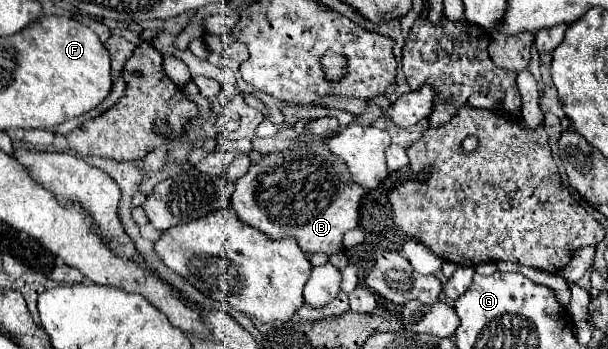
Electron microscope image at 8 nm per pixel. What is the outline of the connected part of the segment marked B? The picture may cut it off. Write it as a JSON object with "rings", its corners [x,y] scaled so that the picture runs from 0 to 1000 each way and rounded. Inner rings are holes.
{"rings":[[[507,410],[493,427],[467,427],[441,438],[431,467],[411,473],[408,496],[385,524],[382,553],[382,593],[391,628],[424,662],[431,662],[444,685],[467,685],[484,679],[490,708],[500,725],[536,725],[549,731],[563,719],[563,679],[572,656],[589,645],[589,593],[599,542],[586,536],[569,490],[569,473],[559,456],[549,456],[530,410]]]}

